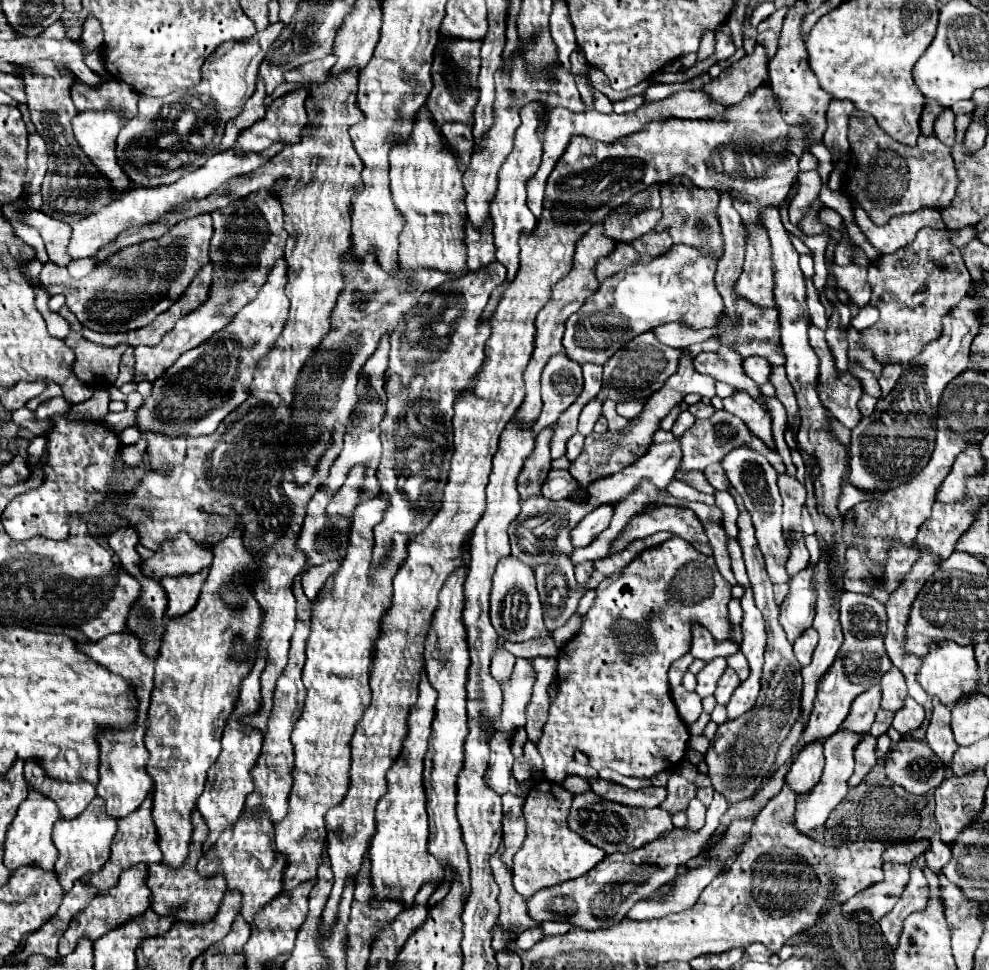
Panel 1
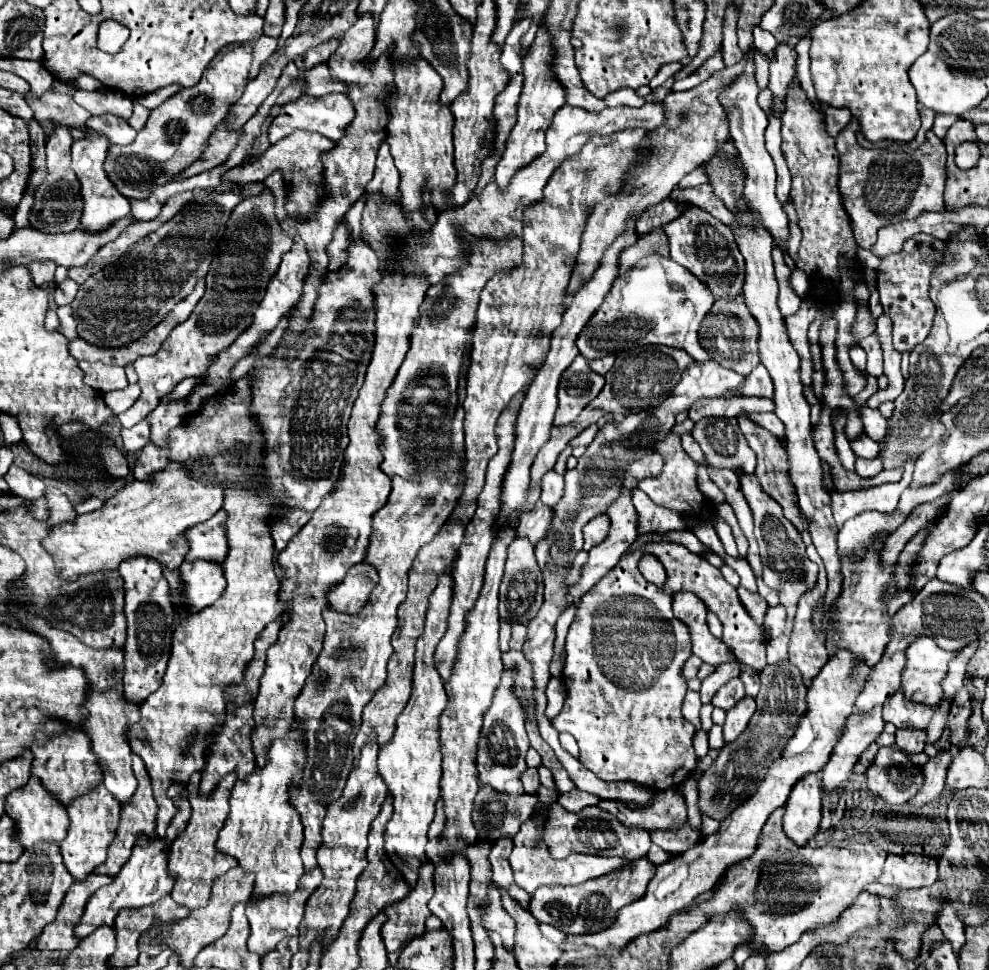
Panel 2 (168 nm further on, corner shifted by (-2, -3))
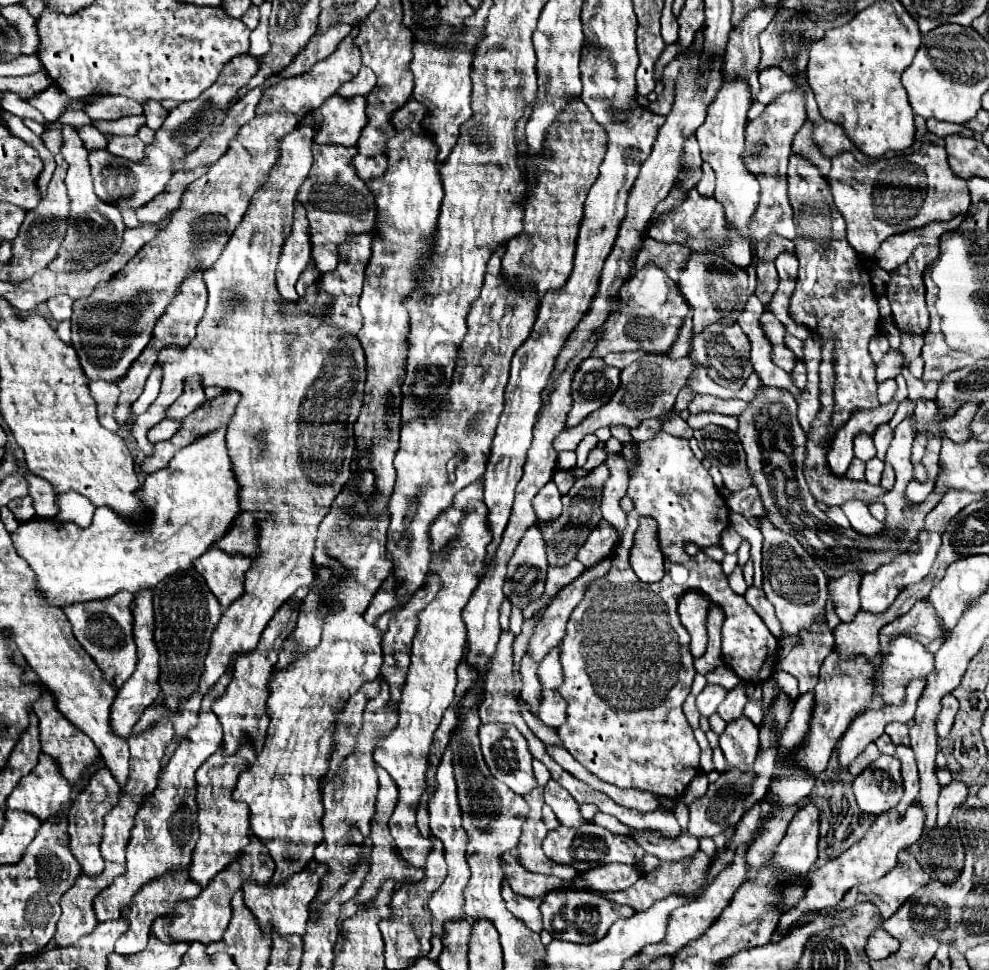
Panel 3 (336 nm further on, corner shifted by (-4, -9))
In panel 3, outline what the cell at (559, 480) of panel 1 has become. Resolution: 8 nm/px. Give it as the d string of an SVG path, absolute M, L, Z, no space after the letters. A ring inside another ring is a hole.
M550 480L536 496L536 500L532 502L538 520L552 520L556 516L560 516L562 512L562 494L556 486L554 480Z

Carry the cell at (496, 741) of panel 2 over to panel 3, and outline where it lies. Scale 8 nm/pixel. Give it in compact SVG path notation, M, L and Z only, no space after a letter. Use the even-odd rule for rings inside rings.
M480 724L478 736L480 736L484 760L486 760L494 778L504 782L510 790L514 790L520 796L528 794L532 788L538 786L538 782L534 778L534 772L532 772L532 754L528 750L528 742L518 732L518 728L514 728L514 726L512 728L502 728L500 724Z

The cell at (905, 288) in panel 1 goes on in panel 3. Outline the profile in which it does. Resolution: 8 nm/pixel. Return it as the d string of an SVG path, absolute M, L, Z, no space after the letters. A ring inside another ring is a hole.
M920 246L912 256L896 270L890 272L890 282L886 284L886 298L892 306L892 320L902 334L908 336L924 336L928 328L928 310L924 304L924 270L936 260L940 248L938 246Z

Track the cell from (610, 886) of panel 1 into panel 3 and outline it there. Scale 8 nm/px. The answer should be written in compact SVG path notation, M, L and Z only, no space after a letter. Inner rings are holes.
M560 888L552 890L544 896L542 900L542 916L544 916L544 928L558 940L566 942L578 942L578 944L590 944L606 936L608 928L618 920L618 918L628 918L634 914L630 906L616 904L608 898L596 896L592 892L584 890L572 890L572 888Z

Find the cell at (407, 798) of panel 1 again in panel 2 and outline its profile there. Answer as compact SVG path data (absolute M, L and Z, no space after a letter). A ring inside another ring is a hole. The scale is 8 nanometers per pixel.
M448 566L438 576L438 586L430 596L426 610L426 626L422 636L416 640L416 664L412 676L412 696L396 720L394 738L380 748L378 754L378 772L384 778L388 790L394 794L394 814L386 824L384 840L386 852L402 872L404 880L414 886L418 880L418 868L424 864L426 834L430 822L434 820L434 802L440 794L440 776L442 776L442 754L438 744L438 718L446 706L444 680L434 664L434 650L442 636L446 634L446 618L450 614L450 594L454 584L450 582L454 566Z

